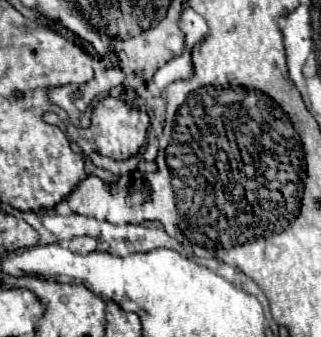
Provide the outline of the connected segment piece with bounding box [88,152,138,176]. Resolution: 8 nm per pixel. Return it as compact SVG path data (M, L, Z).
M92 152L88 156L91 162L94 162L94 166L100 166L104 170L110 170L112 174L116 176L124 176L124 174L130 174L136 170L136 164L138 164L138 158L130 158L130 160L110 160L98 152Z

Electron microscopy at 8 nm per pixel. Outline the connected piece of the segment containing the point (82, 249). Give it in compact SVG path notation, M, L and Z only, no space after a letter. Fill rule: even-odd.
M76 236L68 242L68 248L78 254L90 254L96 250L96 240L90 236Z

